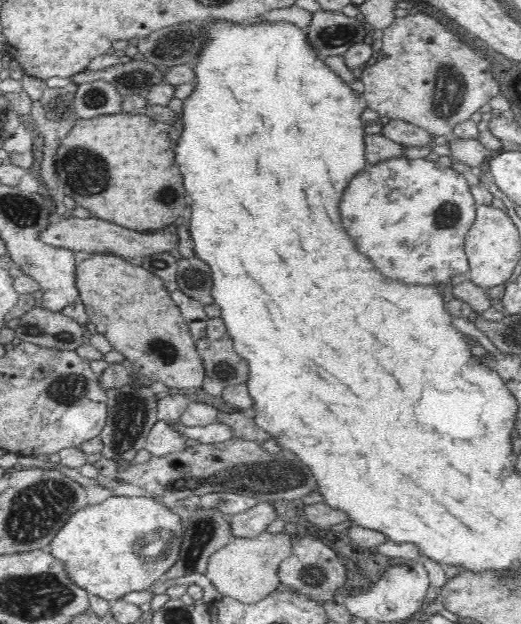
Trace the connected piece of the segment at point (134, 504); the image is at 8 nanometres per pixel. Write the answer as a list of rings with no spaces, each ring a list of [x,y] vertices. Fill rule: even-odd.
[[[111,496],[105,498],[102,502],[91,505],[85,504],[83,508],[73,512],[66,519],[64,526],[61,526],[57,533],[51,538],[49,545],[46,548],[48,554],[55,558],[58,562],[61,562],[63,573],[66,575],[67,581],[71,581],[74,586],[85,590],[88,595],[97,596],[103,598],[107,602],[115,601],[125,597],[125,594],[129,592],[141,591],[149,589],[155,582],[159,582],[164,577],[164,573],[175,563],[178,556],[178,545],[180,544],[179,536],[182,534],[182,523],[179,520],[179,516],[172,513],[170,509],[153,502],[147,497],[123,497],[123,496]]]

